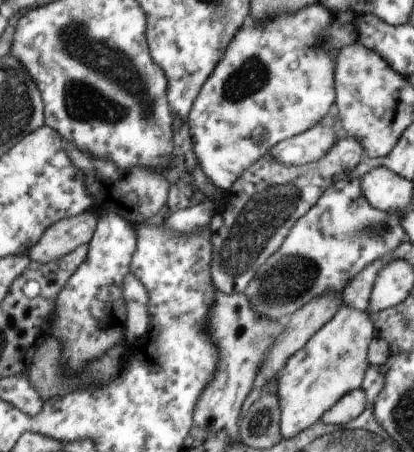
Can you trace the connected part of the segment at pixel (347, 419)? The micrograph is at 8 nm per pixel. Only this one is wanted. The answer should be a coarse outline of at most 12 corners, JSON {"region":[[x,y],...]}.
{"region":[[364,390],[341,397],[320,423],[347,426],[368,405]]}

